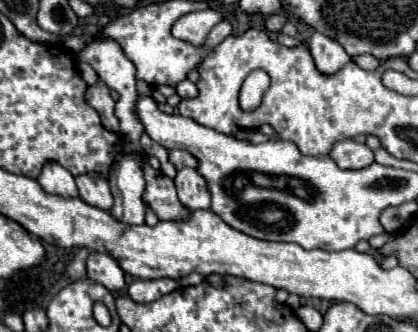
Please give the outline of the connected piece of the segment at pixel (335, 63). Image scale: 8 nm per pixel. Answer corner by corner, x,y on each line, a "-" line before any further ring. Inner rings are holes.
314,33
310,37
308,49
310,49
310,55
312,55
314,63
316,63
316,69
322,75
334,75
346,63
352,61
352,57
344,51
344,47
340,47
340,43
336,43
334,39
328,39
322,33

